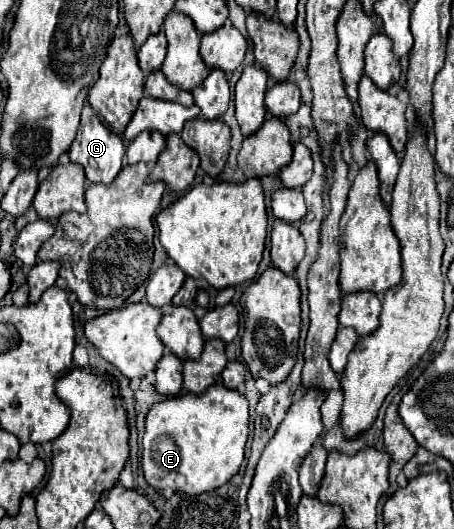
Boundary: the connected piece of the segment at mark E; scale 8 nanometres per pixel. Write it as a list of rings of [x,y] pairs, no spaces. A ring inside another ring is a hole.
[[[228,362],[222,370],[228,388],[216,382],[204,394],[178,394],[150,408],[142,444],[142,470],[150,486],[202,494],[224,486],[240,470],[248,440],[248,400],[234,388],[244,382],[244,374],[242,362]]]

